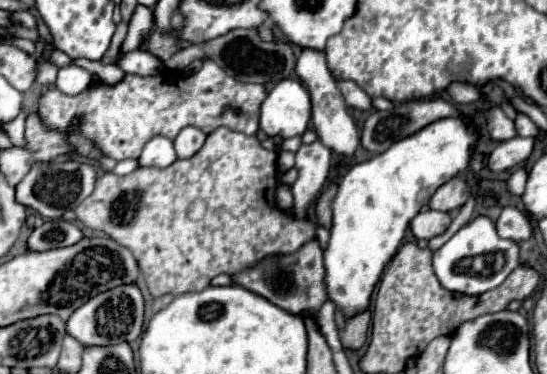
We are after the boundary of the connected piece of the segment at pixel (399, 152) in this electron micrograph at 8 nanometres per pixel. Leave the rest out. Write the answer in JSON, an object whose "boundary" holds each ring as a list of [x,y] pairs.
{"boundary":[[[444,118],[422,128],[414,136],[398,140],[396,144],[392,144],[386,152],[378,154],[376,158],[354,164],[344,174],[338,194],[332,202],[330,238],[324,250],[326,294],[328,294],[328,300],[332,300],[336,308],[342,310],[344,318],[352,318],[370,306],[372,290],[376,282],[380,280],[382,270],[396,254],[410,220],[420,212],[424,204],[428,204],[430,196],[436,192],[438,186],[446,184],[450,178],[458,176],[460,172],[468,168],[470,156],[472,156],[470,148],[476,146],[476,142],[478,142],[478,132],[470,132],[468,126],[460,118]]]}

